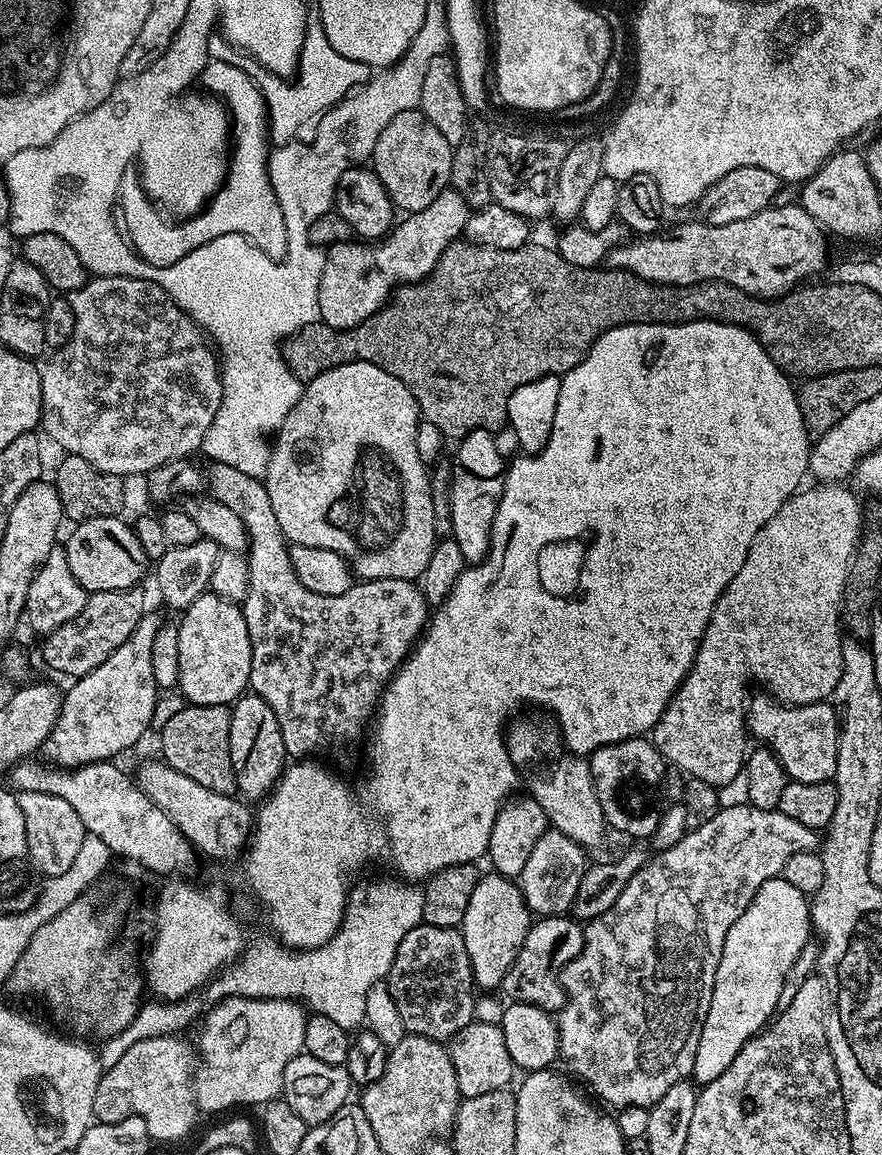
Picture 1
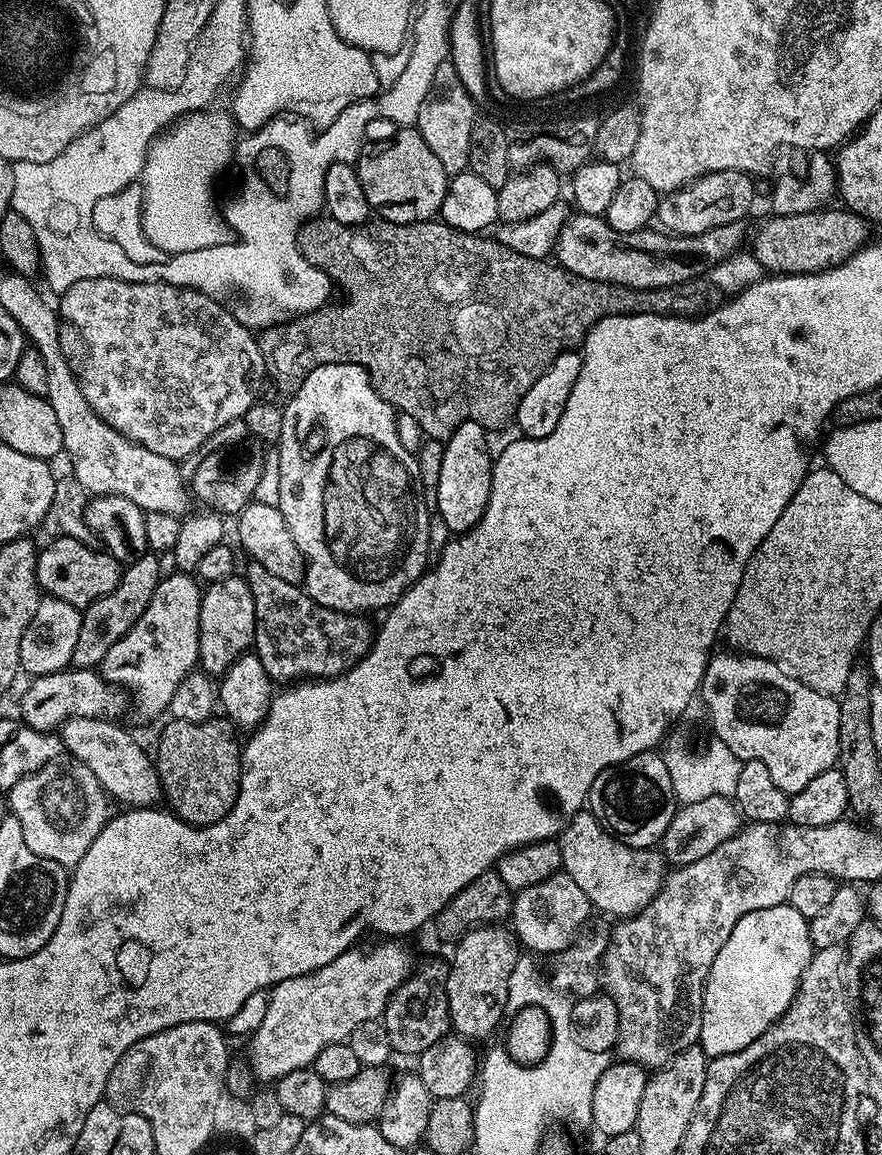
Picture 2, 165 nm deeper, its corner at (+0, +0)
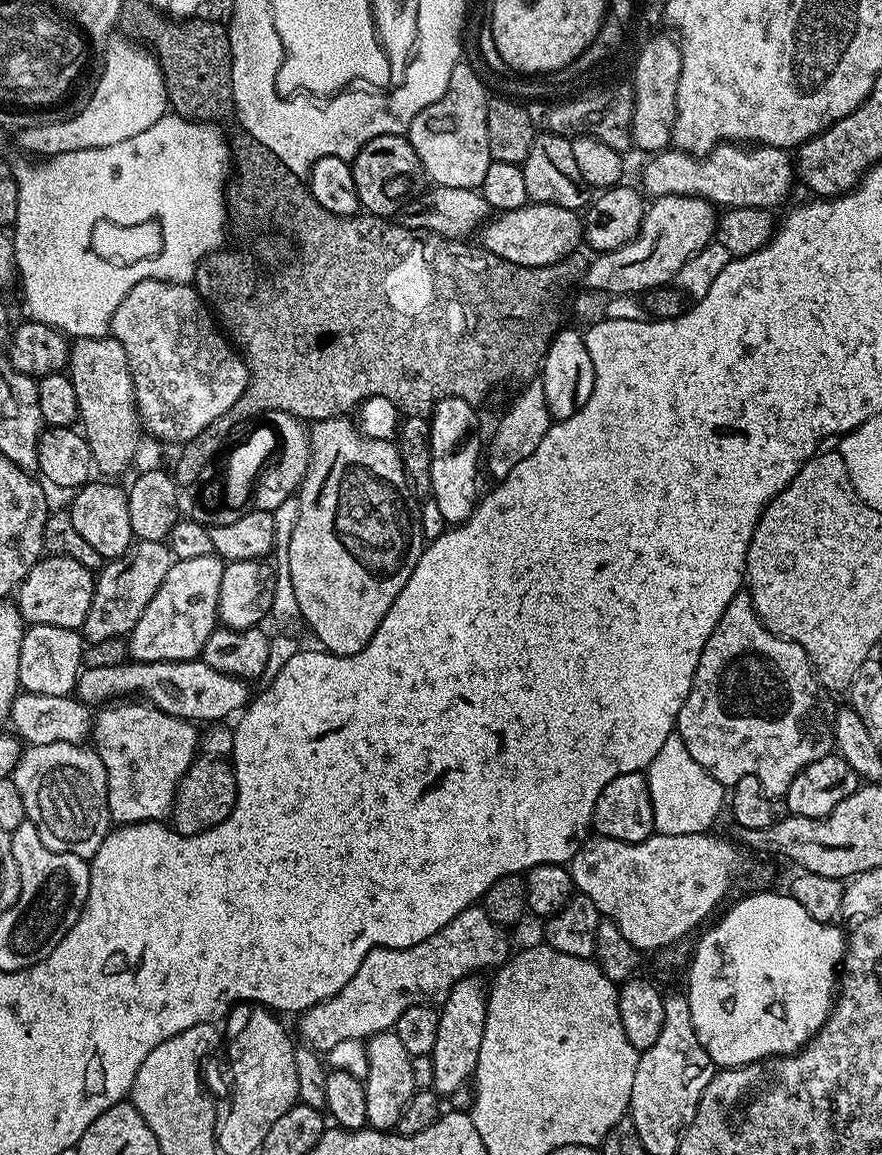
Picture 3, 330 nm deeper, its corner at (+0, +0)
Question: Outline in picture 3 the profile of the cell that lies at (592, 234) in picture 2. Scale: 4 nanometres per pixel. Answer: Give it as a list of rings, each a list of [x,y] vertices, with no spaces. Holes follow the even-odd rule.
[[[531,202],[518,210],[506,211],[491,217],[478,232],[479,245],[504,261],[518,266],[548,266],[560,263],[573,255],[580,244],[579,213],[568,207],[554,206],[552,203]]]

